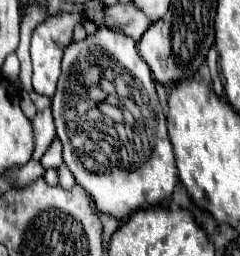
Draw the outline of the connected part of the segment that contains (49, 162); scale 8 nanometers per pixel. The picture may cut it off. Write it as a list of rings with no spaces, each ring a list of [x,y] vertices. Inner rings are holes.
[[[54,139],[54,143],[48,147],[48,151],[40,159],[42,167],[44,169],[58,169],[63,163],[62,151],[62,143],[58,139]]]

